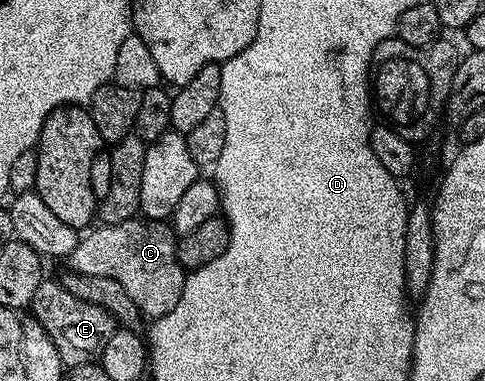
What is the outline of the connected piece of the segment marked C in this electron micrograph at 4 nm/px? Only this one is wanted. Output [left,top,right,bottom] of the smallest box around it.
[70,219,186,318]

